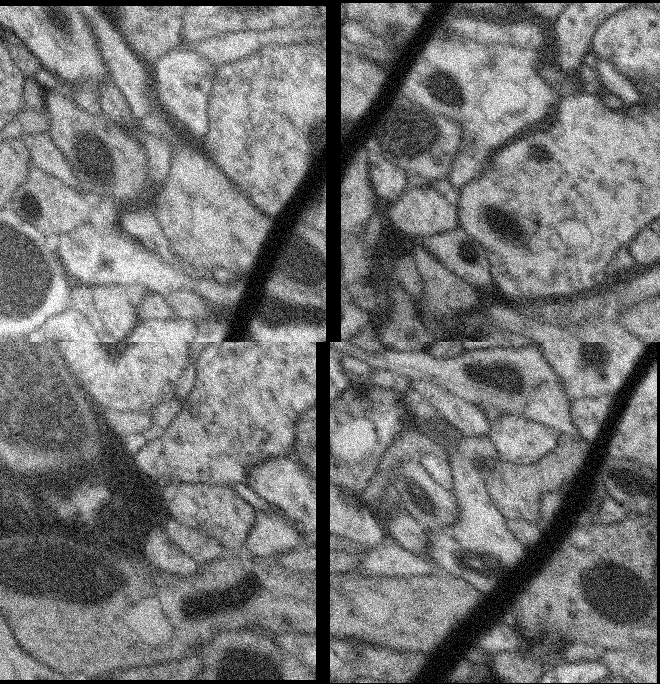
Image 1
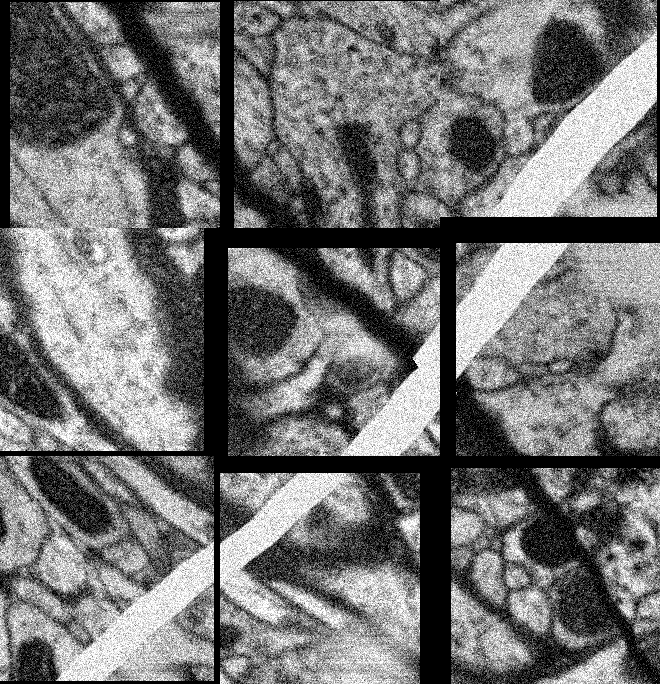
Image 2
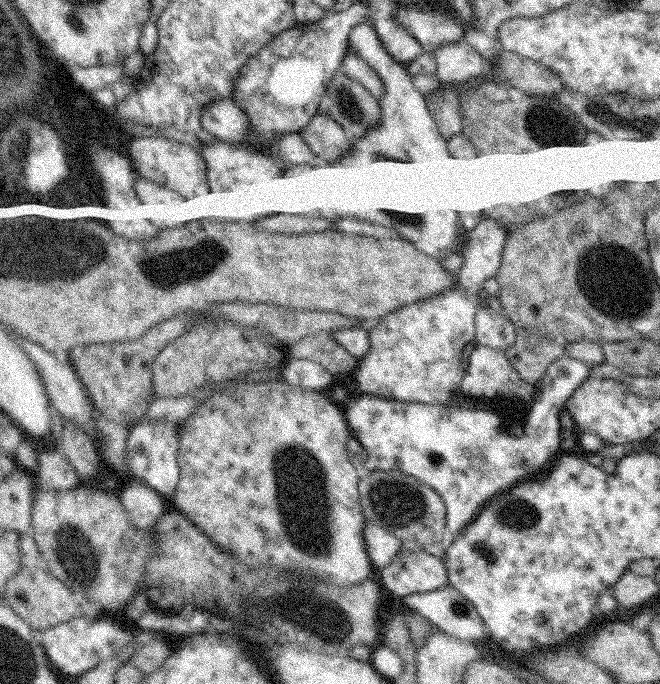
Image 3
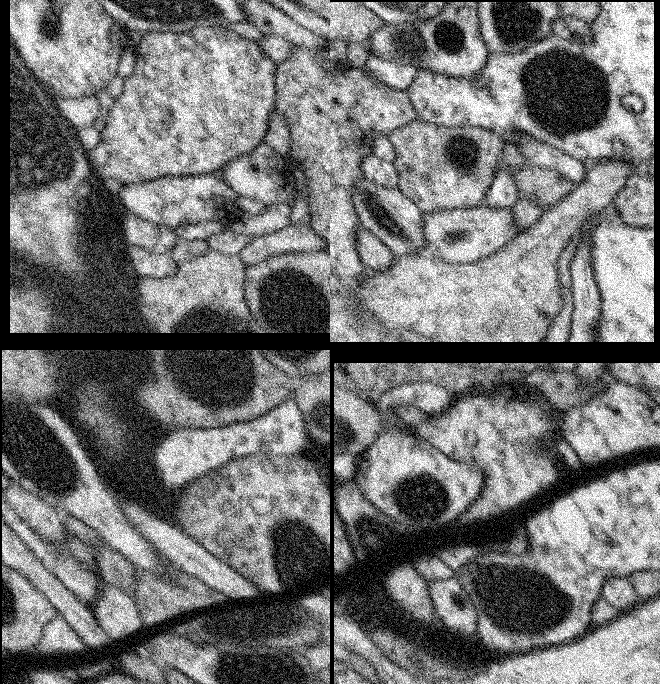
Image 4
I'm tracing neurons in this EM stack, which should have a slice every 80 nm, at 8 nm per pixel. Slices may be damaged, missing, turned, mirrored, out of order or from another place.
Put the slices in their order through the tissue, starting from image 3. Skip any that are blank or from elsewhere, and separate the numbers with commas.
3, 1, 4, 2

